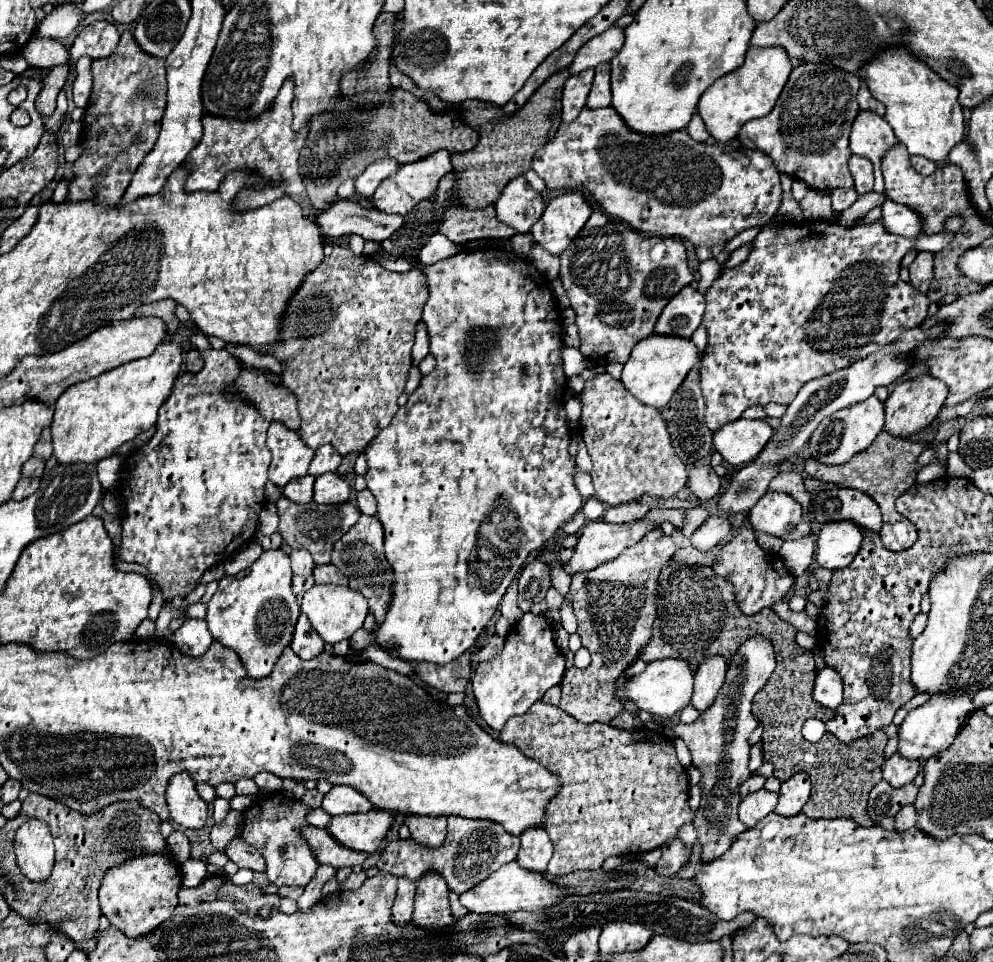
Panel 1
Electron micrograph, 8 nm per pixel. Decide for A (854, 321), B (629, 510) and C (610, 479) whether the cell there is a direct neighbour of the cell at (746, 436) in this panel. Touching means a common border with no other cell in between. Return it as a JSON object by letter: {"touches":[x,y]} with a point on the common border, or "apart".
{"A":{"touches":[727,422]},"B":"apart","C":"apart"}

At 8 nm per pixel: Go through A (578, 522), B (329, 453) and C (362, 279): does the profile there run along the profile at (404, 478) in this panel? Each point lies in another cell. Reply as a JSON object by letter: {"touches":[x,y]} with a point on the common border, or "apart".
{"A":{"touches":[570,518]},"B":"apart","C":{"touches":[426,289]}}

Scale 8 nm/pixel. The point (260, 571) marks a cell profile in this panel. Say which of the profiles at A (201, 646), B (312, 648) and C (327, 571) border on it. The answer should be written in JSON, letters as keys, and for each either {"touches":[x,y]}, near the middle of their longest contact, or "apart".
{"A":{"touches":[209,629]},"B":{"touches":[293,628]},"C":"apart"}

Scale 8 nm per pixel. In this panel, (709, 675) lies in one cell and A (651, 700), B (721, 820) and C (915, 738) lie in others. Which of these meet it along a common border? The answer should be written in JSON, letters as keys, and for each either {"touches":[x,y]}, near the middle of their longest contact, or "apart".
{"A":{"touches":[694,688]},"B":{"touches":[718,691]},"C":"apart"}

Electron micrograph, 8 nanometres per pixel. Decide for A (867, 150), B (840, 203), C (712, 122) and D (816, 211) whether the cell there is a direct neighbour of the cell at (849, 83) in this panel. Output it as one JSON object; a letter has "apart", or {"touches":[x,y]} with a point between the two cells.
{"A":{"touches":[850,131]},"B":{"touches":[840,187]},"C":{"touches":[771,108]},"D":{"touches":[820,190]}}

